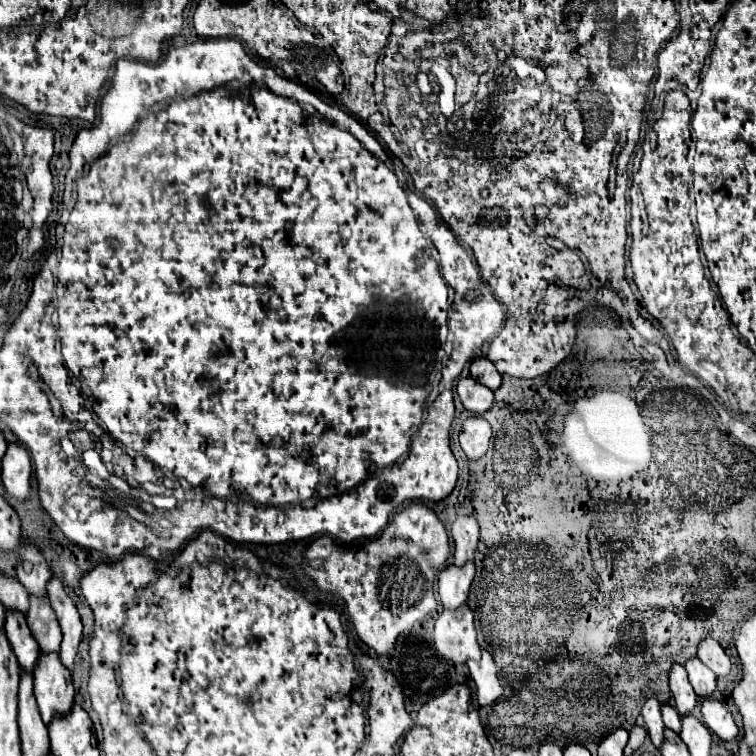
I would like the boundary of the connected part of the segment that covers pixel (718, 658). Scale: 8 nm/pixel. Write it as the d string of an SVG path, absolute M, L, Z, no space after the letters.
M704 637L700 643L698 643L698 659L708 667L712 669L718 677L726 677L730 673L730 659L728 655L724 653L722 645L712 639L712 637Z

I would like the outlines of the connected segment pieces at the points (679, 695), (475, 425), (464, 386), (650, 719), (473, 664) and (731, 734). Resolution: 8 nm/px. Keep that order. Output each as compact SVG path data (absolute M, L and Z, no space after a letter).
M674 663L672 669L670 669L670 677L668 679L670 679L672 697L676 701L676 711L680 715L690 715L698 705L698 697L696 697L694 689L692 689L688 677L686 677L686 669L682 665Z
M468 417L462 423L462 433L460 433L460 445L468 459L480 459L490 445L490 425L486 419L480 417Z
M472 377L460 379L456 385L456 391L460 395L462 405L474 415L482 415L484 411L488 411L494 399L494 393L486 385L474 381Z
M648 697L644 707L642 707L642 717L644 717L644 725L646 731L652 739L652 743L656 747L662 745L662 733L664 733L664 725L662 725L662 715L660 715L660 703L656 697Z
M482 649L480 661L468 661L470 675L476 683L476 699L482 707L492 705L502 695L502 685L498 681L498 669L488 651Z
M704 699L702 701L702 721L704 725L716 733L722 741L734 741L738 737L738 727L732 719L732 713L728 711L728 707L718 701L718 699Z

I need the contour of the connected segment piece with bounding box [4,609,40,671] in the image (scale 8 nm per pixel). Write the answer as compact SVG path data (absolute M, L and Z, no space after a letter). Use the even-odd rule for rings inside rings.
M6 609L6 623L4 623L4 631L8 635L8 641L18 657L18 663L22 669L26 671L34 671L36 661L40 657L40 649L38 643L28 627L26 615L18 613L14 609Z

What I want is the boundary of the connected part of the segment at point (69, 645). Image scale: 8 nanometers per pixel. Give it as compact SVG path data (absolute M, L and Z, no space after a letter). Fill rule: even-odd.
M56 575L50 577L50 581L46 585L46 591L48 591L50 603L54 605L54 611L58 615L60 627L62 627L60 659L68 669L72 669L72 663L74 663L74 657L76 657L76 651L78 651L78 643L80 643L80 637L82 637L82 621L80 621L80 615L78 615L78 609L76 609L74 601L66 595L64 585Z

